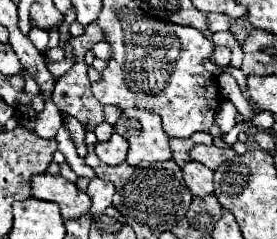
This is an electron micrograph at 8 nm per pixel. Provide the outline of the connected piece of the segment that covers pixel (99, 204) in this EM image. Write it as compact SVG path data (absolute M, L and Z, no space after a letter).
M94 177L94 179L90 179L90 185L88 185L88 189L86 189L86 195L88 195L90 201L92 201L90 213L92 213L92 215L98 215L98 213L102 213L106 207L112 205L114 187L112 187L112 183Z

